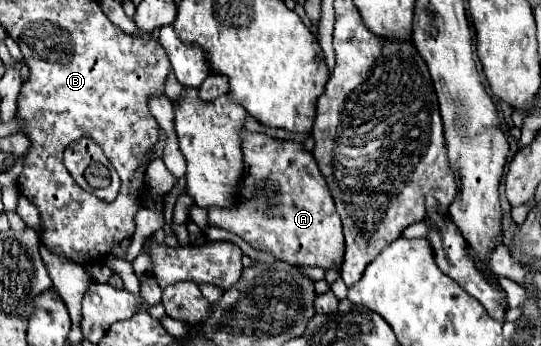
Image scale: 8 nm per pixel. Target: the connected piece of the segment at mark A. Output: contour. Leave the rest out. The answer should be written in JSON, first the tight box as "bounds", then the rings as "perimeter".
{"bounds":[209,131,345,269],"perimeter":[[[243,131],[243,157],[245,157],[245,173],[243,173],[243,187],[241,199],[235,209],[211,209],[209,223],[213,227],[221,227],[227,231],[237,233],[243,237],[251,247],[269,251],[277,259],[289,265],[309,265],[321,269],[333,269],[343,263],[345,241],[341,231],[341,219],[335,211],[333,197],[321,177],[317,161],[313,155],[303,149],[301,143],[295,141],[279,141],[261,133]]]}

